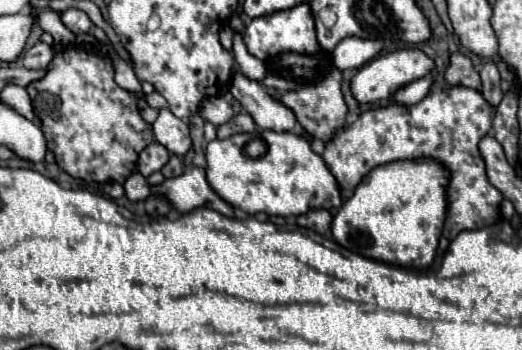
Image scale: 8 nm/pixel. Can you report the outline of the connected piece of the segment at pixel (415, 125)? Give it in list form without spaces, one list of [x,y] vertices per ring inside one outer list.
[[[450,87],[440,93],[428,93],[428,97],[424,97],[420,103],[416,103],[412,107],[388,105],[388,107],[370,109],[370,111],[362,113],[358,121],[340,129],[336,133],[336,137],[326,145],[324,161],[326,161],[328,169],[332,171],[332,175],[336,177],[342,191],[354,189],[360,183],[360,179],[366,173],[370,173],[374,167],[380,167],[380,165],[386,165],[392,161],[424,159],[424,157],[438,161],[450,173],[448,187],[446,187],[448,209],[446,209],[446,223],[444,223],[442,235],[446,239],[454,239],[460,231],[484,229],[484,227],[494,225],[500,219],[498,213],[500,213],[502,193],[494,185],[488,183],[484,161],[478,151],[478,141],[490,131],[492,119],[494,119],[494,107],[482,97],[480,91],[470,91],[468,87]]]

